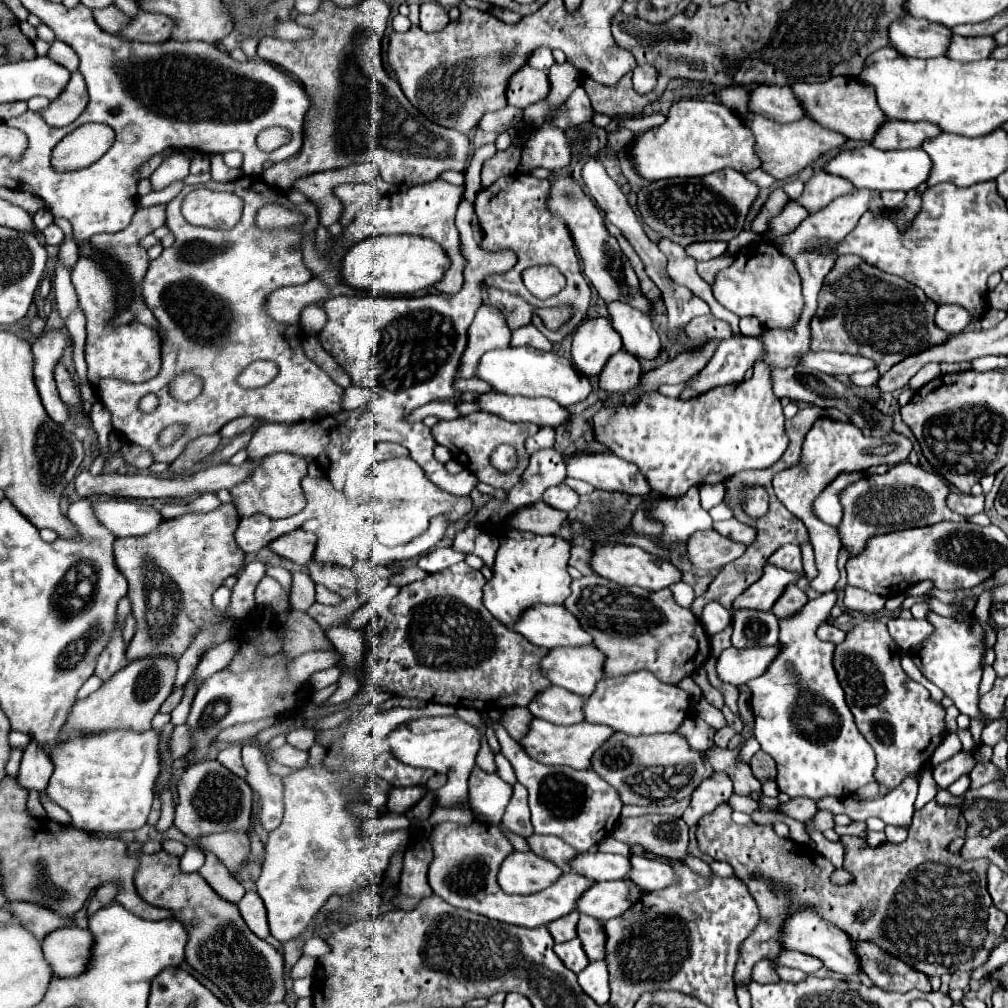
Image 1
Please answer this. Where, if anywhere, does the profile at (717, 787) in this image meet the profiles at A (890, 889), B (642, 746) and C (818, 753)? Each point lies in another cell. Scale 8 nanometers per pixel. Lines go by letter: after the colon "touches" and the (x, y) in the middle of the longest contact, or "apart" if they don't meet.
A: touches (710, 812)
B: touches (701, 782)
C: apart

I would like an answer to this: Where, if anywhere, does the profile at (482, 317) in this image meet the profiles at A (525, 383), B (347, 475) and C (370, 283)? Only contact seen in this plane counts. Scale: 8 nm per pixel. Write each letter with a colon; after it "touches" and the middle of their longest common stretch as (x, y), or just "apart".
A: touches (484, 353)
B: touches (466, 339)
C: apart

